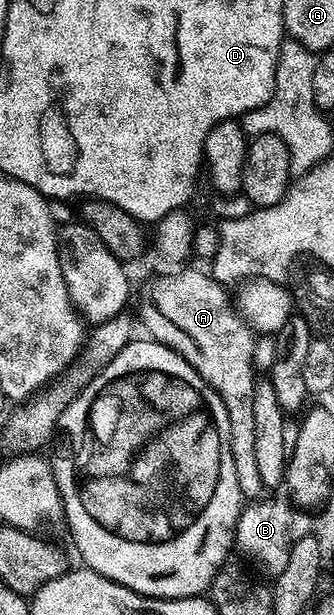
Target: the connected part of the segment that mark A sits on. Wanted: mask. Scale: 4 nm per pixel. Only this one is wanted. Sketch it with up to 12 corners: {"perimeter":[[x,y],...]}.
{"perimeter":[[211,273],[160,278],[147,337],[222,400],[245,499],[254,457],[257,335]]}

